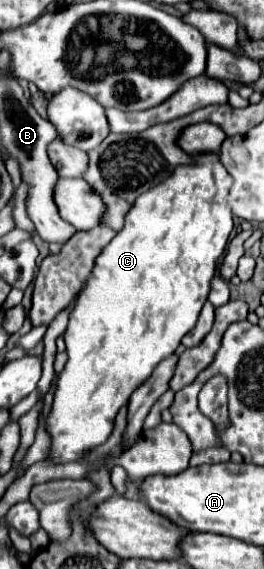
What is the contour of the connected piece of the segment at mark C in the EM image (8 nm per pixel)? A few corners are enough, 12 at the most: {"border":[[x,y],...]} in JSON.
{"border":[[217,154],[137,198],[69,314],[49,462],[83,462],[197,324]]}

